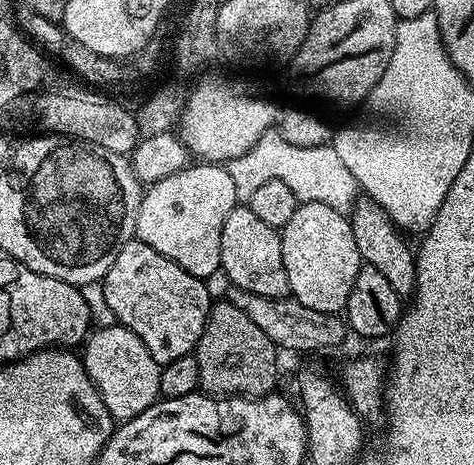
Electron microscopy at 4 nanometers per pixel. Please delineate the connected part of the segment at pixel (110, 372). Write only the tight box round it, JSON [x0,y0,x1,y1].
[83,323,162,423]

